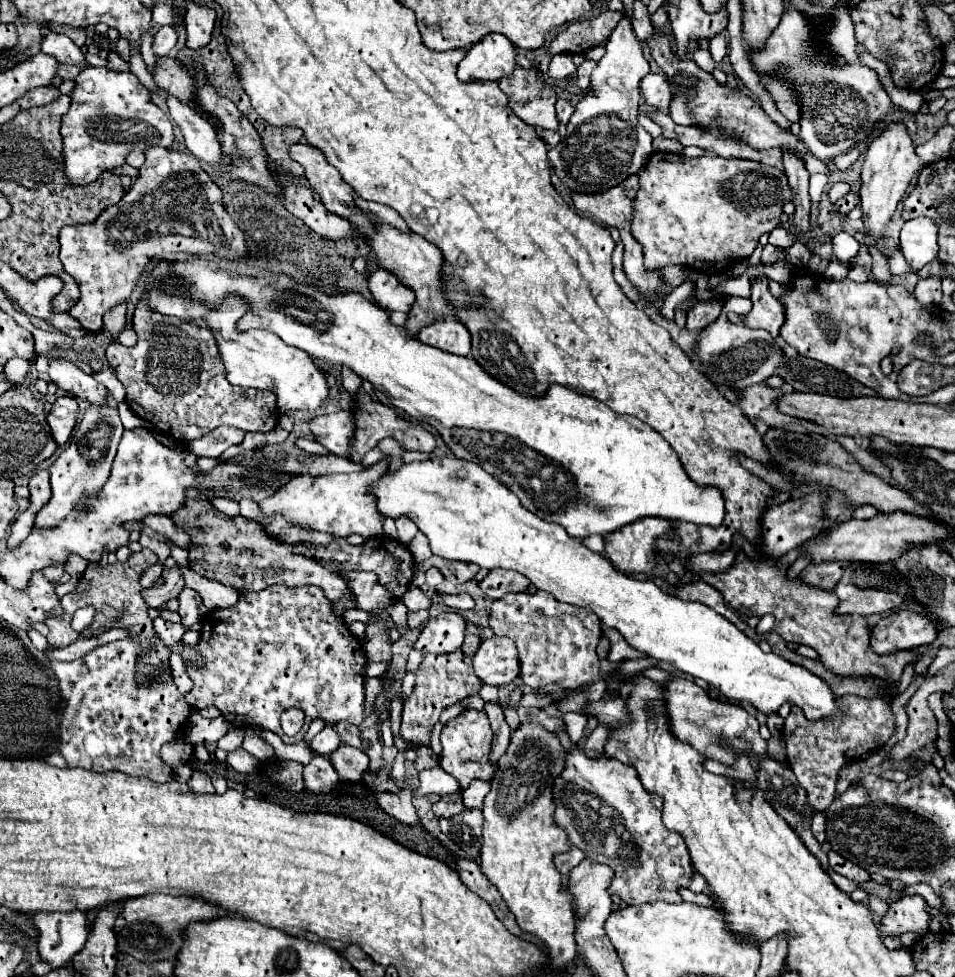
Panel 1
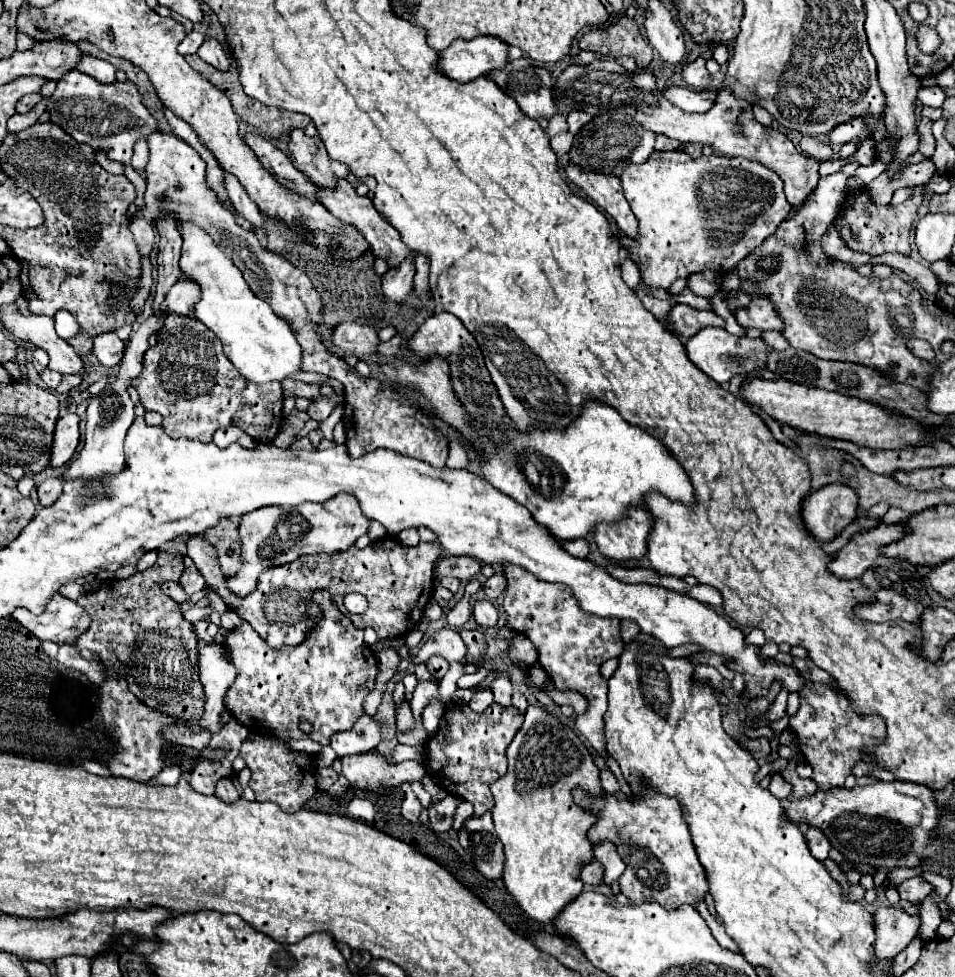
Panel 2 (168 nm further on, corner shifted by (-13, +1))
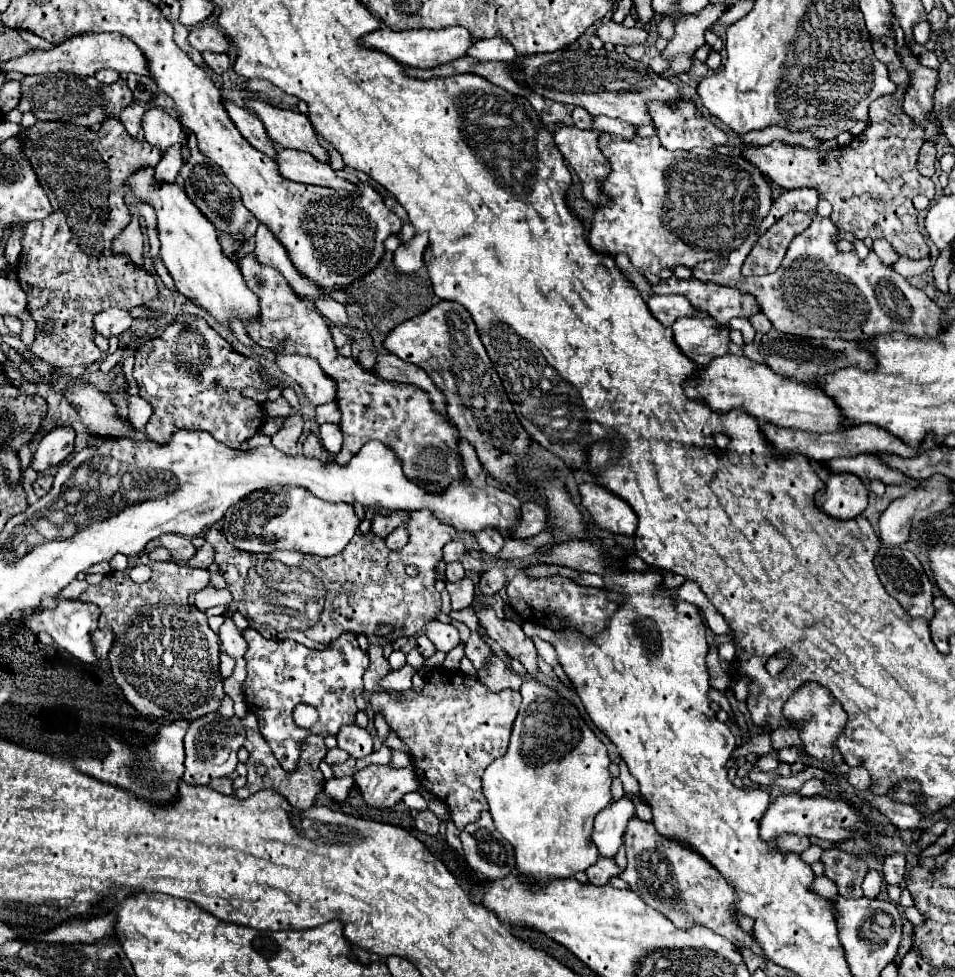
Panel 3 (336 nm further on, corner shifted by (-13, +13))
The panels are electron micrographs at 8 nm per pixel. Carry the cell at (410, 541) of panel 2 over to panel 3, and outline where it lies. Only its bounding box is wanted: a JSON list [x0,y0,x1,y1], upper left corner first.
[386,526,408,550]

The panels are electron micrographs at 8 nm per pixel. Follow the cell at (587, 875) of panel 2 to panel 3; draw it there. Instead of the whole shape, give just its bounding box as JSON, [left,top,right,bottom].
[586,858,620,886]

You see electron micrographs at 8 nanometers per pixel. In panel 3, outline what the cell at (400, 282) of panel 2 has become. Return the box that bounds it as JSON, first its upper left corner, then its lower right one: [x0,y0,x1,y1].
[394,234,428,274]

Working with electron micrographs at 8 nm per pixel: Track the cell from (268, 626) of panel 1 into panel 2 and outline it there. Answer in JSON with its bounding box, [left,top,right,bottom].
[226,592,378,744]

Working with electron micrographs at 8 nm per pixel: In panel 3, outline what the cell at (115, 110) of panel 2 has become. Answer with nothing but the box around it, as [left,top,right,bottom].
[18,74,134,128]

